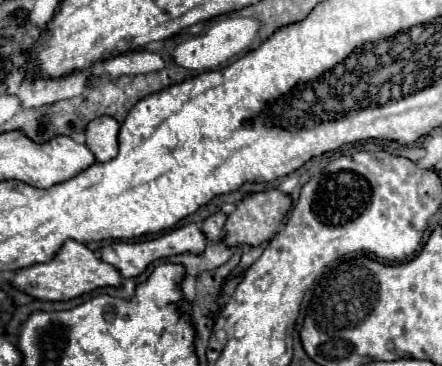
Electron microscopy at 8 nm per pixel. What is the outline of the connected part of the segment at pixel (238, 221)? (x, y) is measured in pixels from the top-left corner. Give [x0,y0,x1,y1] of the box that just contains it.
[224,188,292,246]

